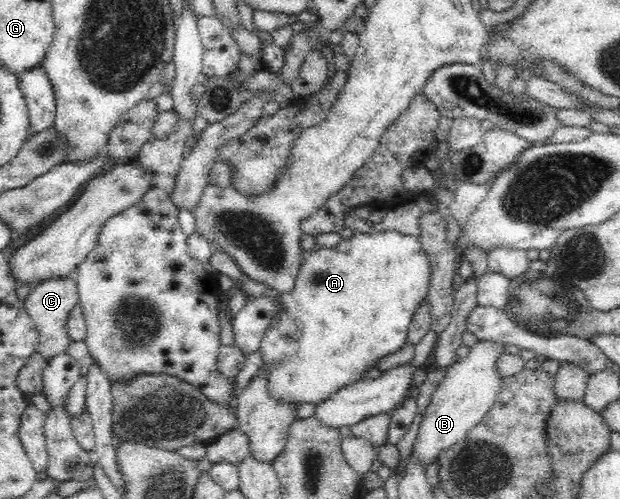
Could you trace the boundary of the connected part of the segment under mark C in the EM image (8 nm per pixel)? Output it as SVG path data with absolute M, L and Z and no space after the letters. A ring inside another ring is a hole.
M75 272L67 276L47 277L37 281L24 302L38 333L39 342L36 352L45 359L53 358L59 353L66 353L72 342L66 330L69 314L80 305Z

